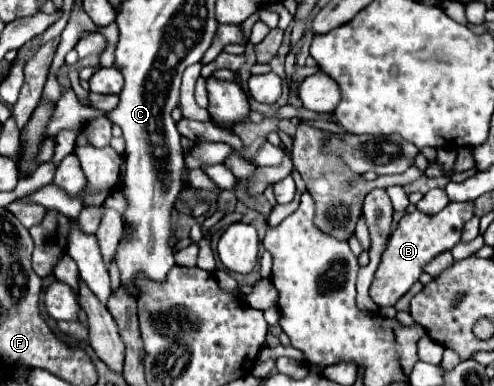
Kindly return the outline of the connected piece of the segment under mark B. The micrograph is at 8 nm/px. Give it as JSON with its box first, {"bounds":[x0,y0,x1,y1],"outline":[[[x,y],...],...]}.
{"bounds":[370,200,474,306],"outline":[[[472,200],[450,202],[438,214],[422,214],[422,212],[404,214],[386,244],[384,256],[380,260],[380,266],[370,286],[370,298],[378,306],[394,306],[410,290],[410,286],[420,278],[428,262],[432,262],[438,254],[452,250],[460,242],[460,232],[472,216],[474,216]]]}

